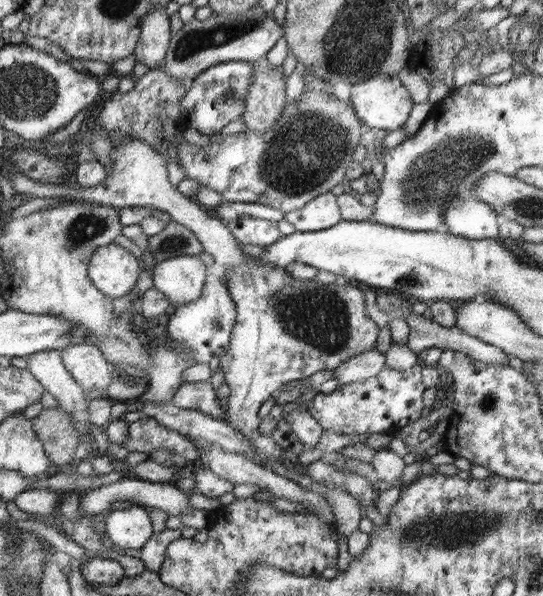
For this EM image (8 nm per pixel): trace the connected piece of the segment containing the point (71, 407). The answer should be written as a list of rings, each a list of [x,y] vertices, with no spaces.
[[[62,350],[40,351],[27,356],[28,371],[35,379],[58,400],[58,407],[68,415],[76,424],[80,424],[80,432],[84,433],[84,440],[90,438],[88,433],[89,421],[88,405],[84,395],[83,385],[80,385],[75,377],[68,372],[63,362]]]

